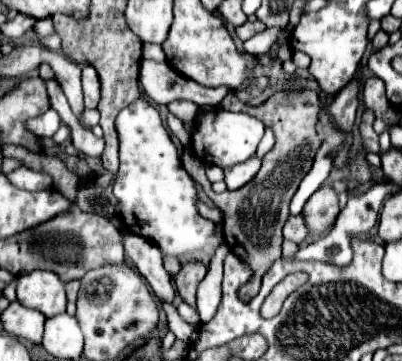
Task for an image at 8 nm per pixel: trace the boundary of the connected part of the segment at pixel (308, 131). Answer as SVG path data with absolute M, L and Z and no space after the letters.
M280 90L272 94L264 104L253 107L241 102L235 92L231 91L220 103L224 110L232 112L245 112L260 118L264 126L268 126L274 132L274 148L262 158L262 168L260 172L240 190L236 192L222 192L216 194L212 190L210 180L204 174L204 162L194 158L194 152L190 148L184 150L182 154L182 166L184 170L198 182L202 184L204 192L208 198L222 210L224 214L224 240L228 246L234 248L234 252L240 252L246 260L246 264L252 268L254 276L252 280L244 286L244 296L256 296L262 284L262 276L268 272L272 262L282 256L280 244L282 244L282 226L286 218L290 216L288 204L298 190L300 180L310 172L316 150L320 148L322 140L316 132L316 122L318 122L318 112L320 112L320 98L314 90Z

